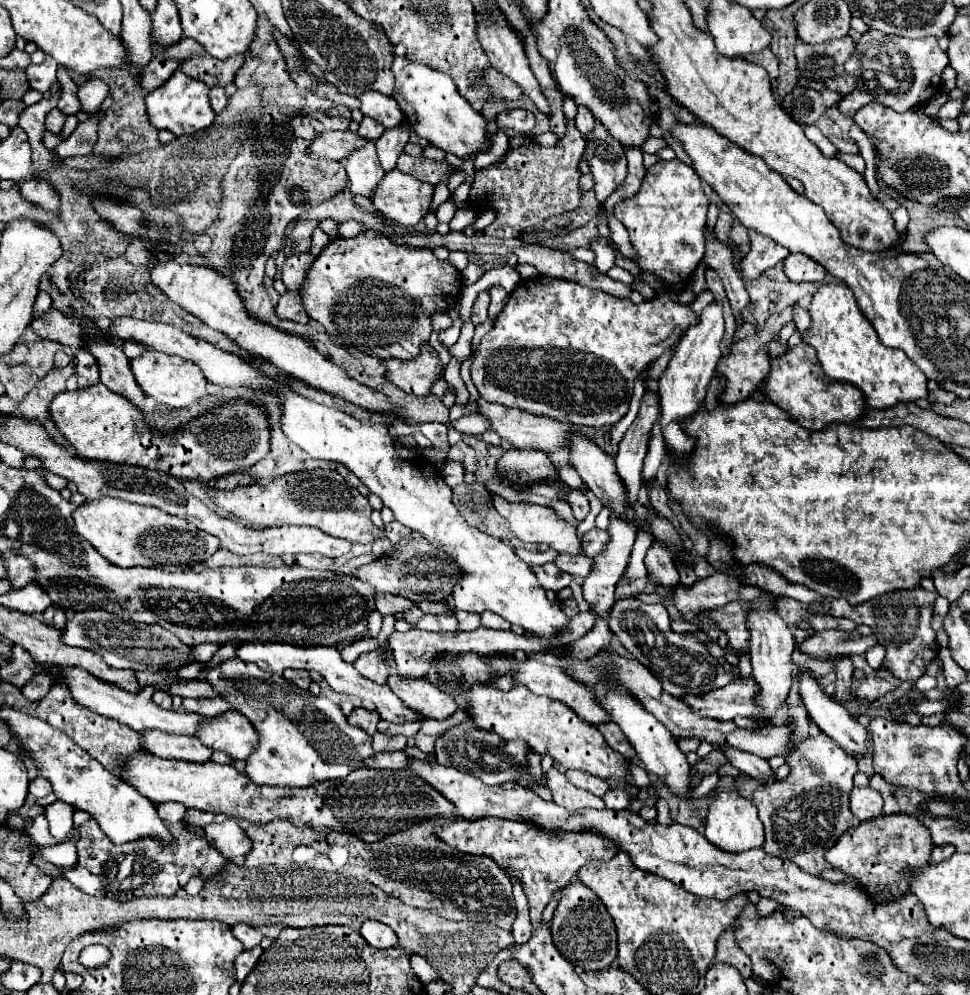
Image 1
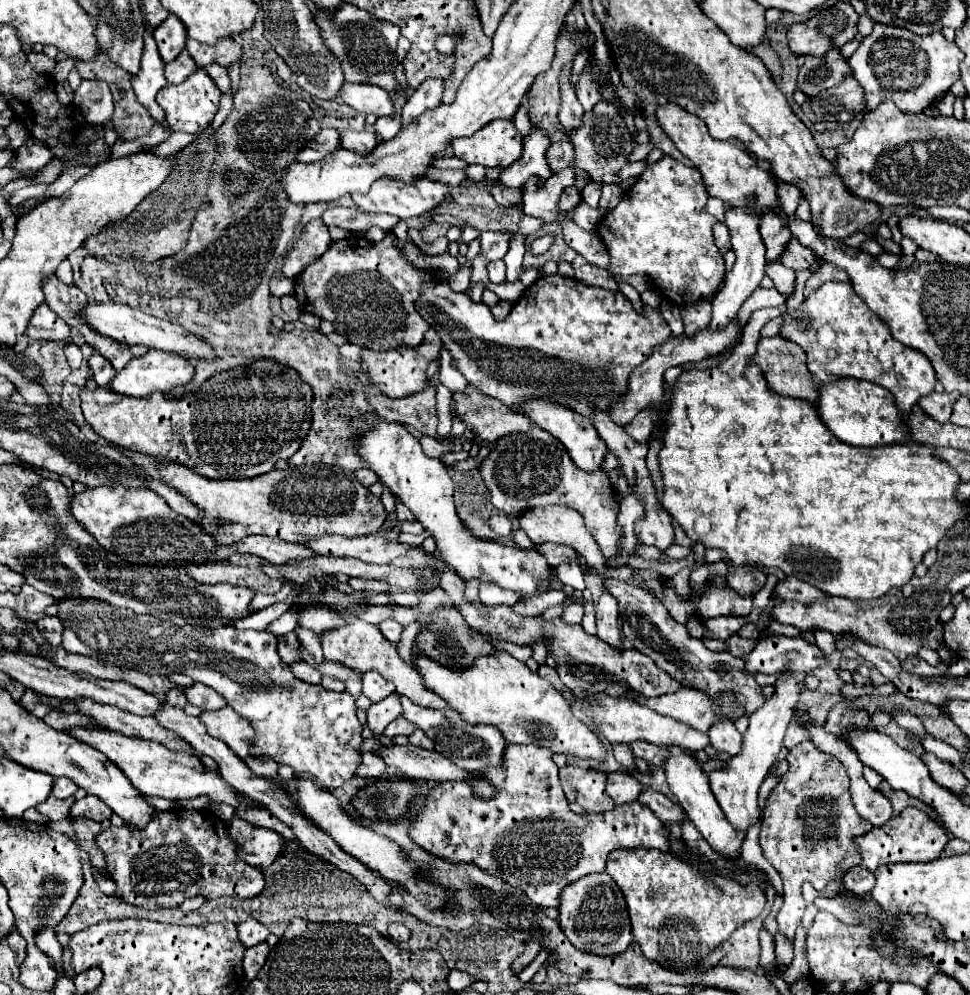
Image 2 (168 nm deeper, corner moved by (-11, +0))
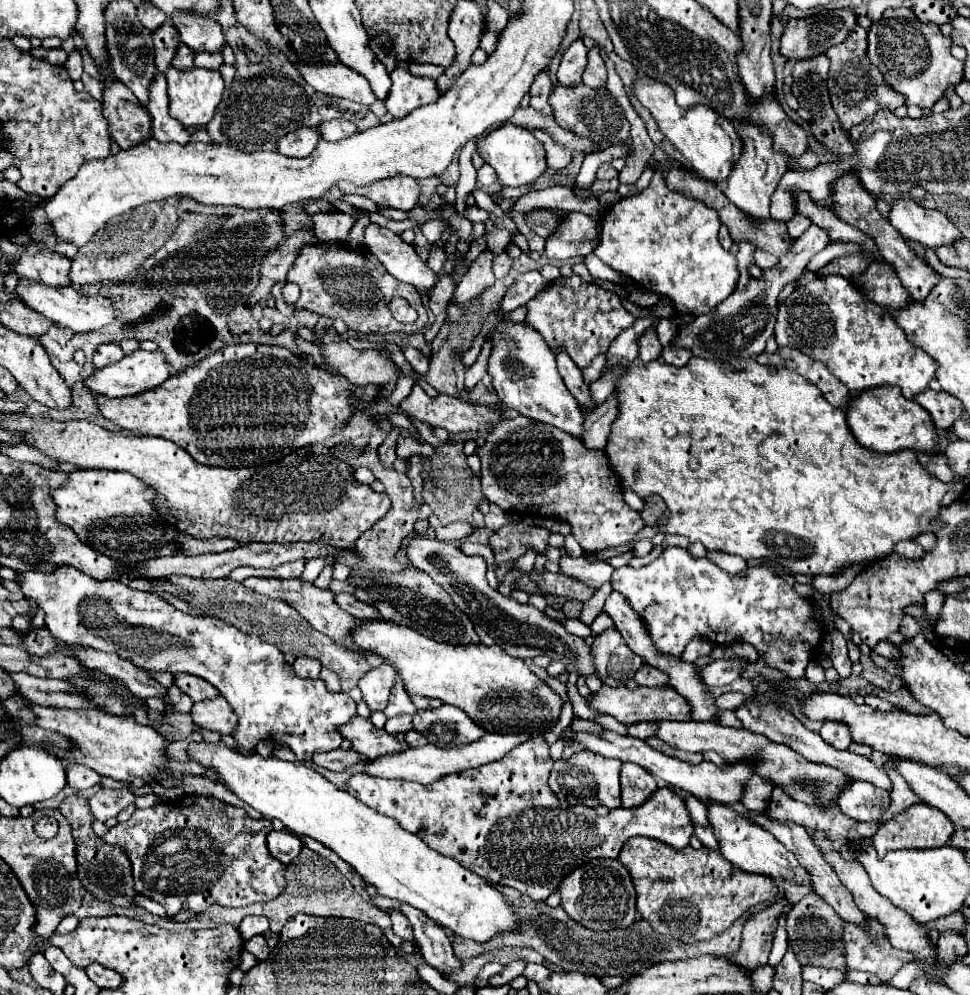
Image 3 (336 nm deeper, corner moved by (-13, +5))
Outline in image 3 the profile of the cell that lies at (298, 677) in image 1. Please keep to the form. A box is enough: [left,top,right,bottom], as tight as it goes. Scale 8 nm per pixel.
[292,656,322,678]

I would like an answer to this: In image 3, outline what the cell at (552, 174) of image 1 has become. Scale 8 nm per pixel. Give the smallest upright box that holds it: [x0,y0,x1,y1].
[558,38,586,86]

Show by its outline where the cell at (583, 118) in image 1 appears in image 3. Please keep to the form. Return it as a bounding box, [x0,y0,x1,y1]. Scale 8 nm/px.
[582,46,606,90]

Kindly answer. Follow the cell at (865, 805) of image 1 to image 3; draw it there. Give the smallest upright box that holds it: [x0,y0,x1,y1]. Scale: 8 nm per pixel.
[838,780,890,822]

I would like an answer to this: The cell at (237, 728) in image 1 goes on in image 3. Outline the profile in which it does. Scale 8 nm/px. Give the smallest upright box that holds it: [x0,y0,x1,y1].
[190,696,238,734]

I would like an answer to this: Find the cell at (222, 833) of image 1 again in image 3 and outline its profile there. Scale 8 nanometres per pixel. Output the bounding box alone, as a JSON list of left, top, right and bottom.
[266,830,302,864]

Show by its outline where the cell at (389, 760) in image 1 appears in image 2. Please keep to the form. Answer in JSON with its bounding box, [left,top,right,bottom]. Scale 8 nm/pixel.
[356,753,386,777]

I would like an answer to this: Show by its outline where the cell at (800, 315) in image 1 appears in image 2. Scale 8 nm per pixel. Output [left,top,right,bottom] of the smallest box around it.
[766,263,794,297]

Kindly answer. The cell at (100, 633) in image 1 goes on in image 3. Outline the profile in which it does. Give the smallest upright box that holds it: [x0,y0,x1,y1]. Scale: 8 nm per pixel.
[16,570,356,764]

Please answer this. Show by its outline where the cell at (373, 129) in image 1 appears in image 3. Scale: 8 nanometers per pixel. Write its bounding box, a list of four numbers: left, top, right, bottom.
[384,68,440,120]

